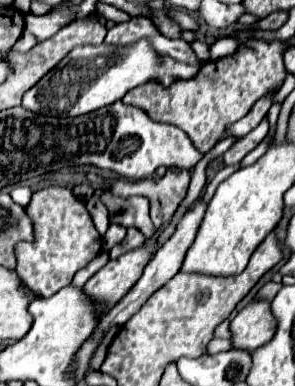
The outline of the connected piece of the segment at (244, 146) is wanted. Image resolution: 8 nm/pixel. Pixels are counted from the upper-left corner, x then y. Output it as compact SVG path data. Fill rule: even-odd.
M264 116L262 118L262 122L252 130L252 132L248 132L246 136L242 136L242 138L238 138L226 152L224 152L224 164L225 165L235 165L268 134L268 128L270 128L270 124L268 124L268 116Z

